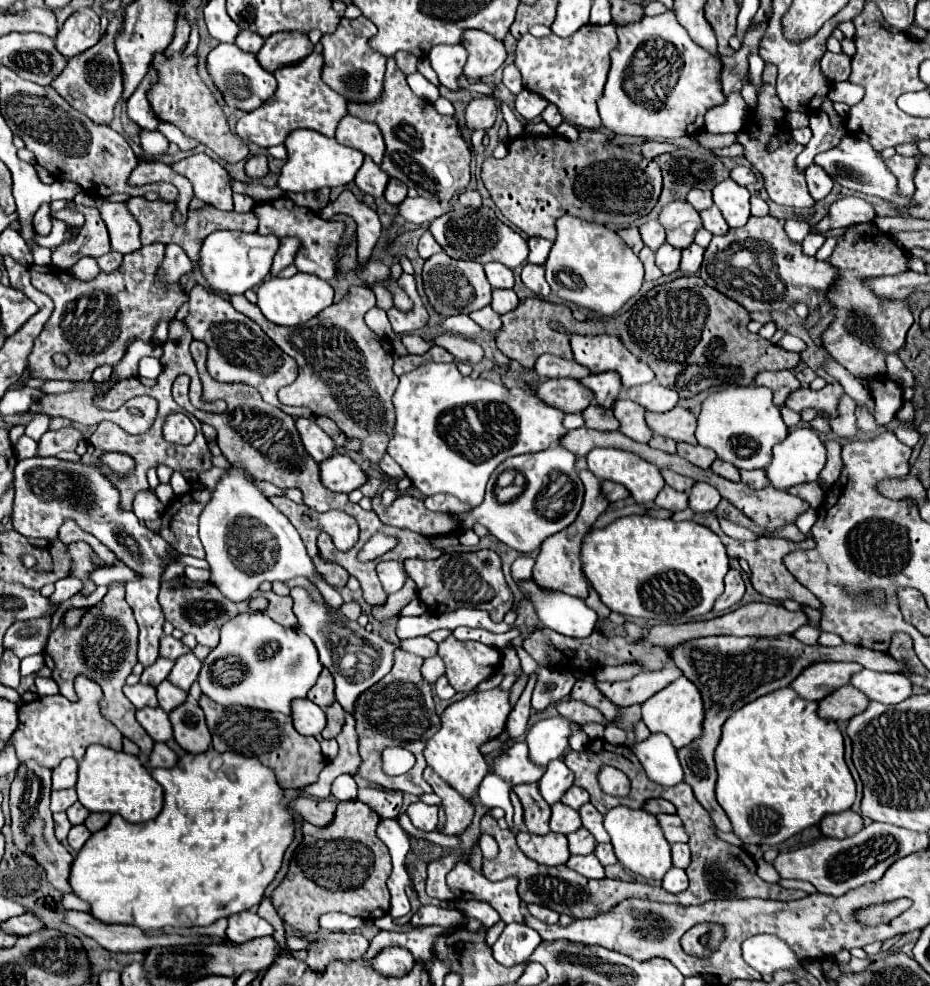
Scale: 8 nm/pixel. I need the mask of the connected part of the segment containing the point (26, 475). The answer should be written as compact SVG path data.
M27 458L17 464L13 482L15 482L15 502L13 502L11 524L15 532L27 538L49 538L51 540L51 538L57 538L57 530L61 522L65 518L73 518L85 532L99 538L99 542L105 544L117 556L117 560L121 560L125 566L129 566L133 572L139 574L137 580L129 580L125 584L127 588L125 600L133 608L137 624L139 624L139 662L143 666L151 666L159 656L159 638L163 636L163 624L165 624L165 616L157 602L161 575L165 566L177 560L177 556L171 556L171 550L173 550L171 544L167 544L157 532L145 528L133 512L123 512L119 508L117 488L93 466L83 466L81 462L63 462L57 458Z

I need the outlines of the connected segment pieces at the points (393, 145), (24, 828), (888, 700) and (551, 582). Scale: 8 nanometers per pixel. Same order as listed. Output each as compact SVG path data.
M389 58L385 86L379 100L369 104L349 102L347 110L353 116L371 120L381 128L387 144L387 152L381 162L383 172L405 182L409 188L415 188L423 198L449 202L459 190L465 190L469 184L471 152L457 130L455 118L439 114L429 100L415 96L405 78L407 76L397 68L395 58Z
M19 764L15 780L11 784L11 830L15 838L15 846L33 856L47 872L49 882L59 892L73 892L69 888L69 868L73 864L73 856L67 852L67 848L55 838L53 832L53 818L49 810L49 794L51 794L51 768L45 768L41 764Z
M863 670L851 678L851 684L865 692L869 700L877 700L881 704L897 704L911 696L913 684L903 674L887 674L875 670Z
M581 470L579 476L581 476L581 480L583 480L583 484L585 484L583 508L581 508L577 520L575 520L569 528L565 528L565 530L553 534L553 536L549 536L549 540L545 540L545 544L541 544L541 550L539 550L535 568L533 568L533 580L535 580L537 586L541 586L541 588L545 588L545 590L567 592L569 596L577 596L577 598L583 598L583 600L585 600L587 594L589 594L589 586L587 586L587 582L585 582L585 578L583 578L583 572L581 572L579 548L581 548L583 536L585 536L587 530L595 524L595 520L599 518L599 514L603 514L603 512L607 510L609 502L607 502L607 498L605 498L601 492L597 492L597 486L601 486L601 480L599 480L597 476L593 476L593 474L587 472L587 470Z

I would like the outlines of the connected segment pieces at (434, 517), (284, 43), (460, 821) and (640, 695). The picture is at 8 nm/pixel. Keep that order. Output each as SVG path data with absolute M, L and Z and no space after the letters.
M377 494L371 498L371 504L383 524L409 528L429 538L443 536L443 534L457 534L461 530L461 524L455 518L451 518L451 514L431 512L423 506L421 498L413 498L409 494L397 496L391 506L383 506L381 496Z
M277 32L267 38L265 46L259 50L257 60L269 72L277 68L289 66L293 62L301 62L305 56L313 52L313 44L309 36L303 32Z
M429 766L425 768L425 780L433 786L435 794L439 794L443 798L443 806L447 812L447 824L445 824L445 834L453 836L455 832L463 832L475 814L475 806L471 800L465 800L461 794L457 794L457 790L449 788L449 784L445 784L445 780L441 780Z
M669 662L669 664L665 664L665 668L661 668L657 672L643 670L637 676L633 676L631 680L623 680L623 682L595 680L595 686L615 706L629 708L633 704L643 704L645 700L649 700L653 694L663 690L667 684L671 684L679 676L681 676L681 670L677 670L675 664Z

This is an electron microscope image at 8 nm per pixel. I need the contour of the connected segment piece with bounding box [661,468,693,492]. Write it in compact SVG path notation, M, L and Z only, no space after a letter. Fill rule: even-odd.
M663 468L663 470L661 470L661 474L663 474L665 484L669 484L669 486L671 486L671 488L675 488L675 490L689 492L689 490L691 490L691 486L693 486L693 480L691 480L691 478L681 476L681 474L677 474L677 472L669 470L669 468Z

